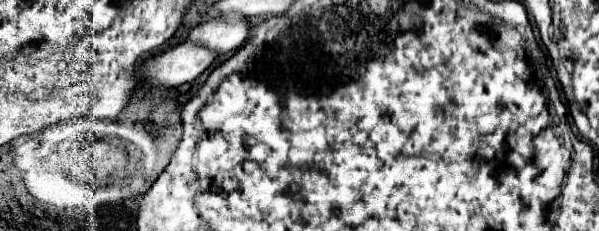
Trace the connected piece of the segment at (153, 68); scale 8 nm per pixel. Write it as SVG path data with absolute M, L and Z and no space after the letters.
M185 40L165 54L151 58L143 68L143 74L161 88L175 88L195 80L213 64L217 56L219 54L215 50L199 42Z

